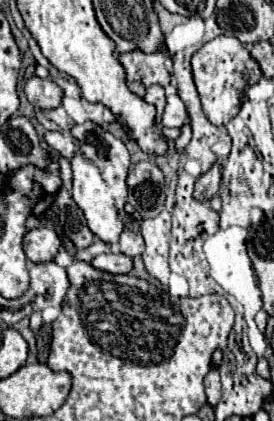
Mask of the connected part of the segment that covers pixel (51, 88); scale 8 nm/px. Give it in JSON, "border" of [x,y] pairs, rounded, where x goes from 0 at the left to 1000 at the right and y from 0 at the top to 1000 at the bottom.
{"border":[[[117,181],[109,190],[95,190],[88,200],[88,223],[102,233],[102,242],[124,257],[146,261],[182,261],[182,257],[212,257],[226,247],[226,214],[204,195],[190,190],[153,190],[139,181]]]}

